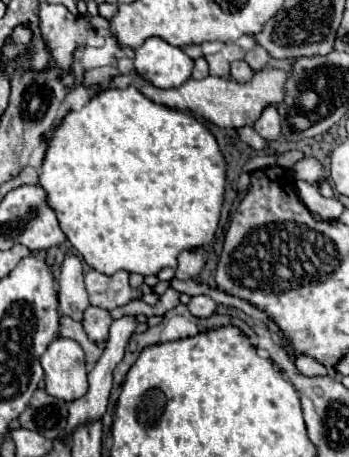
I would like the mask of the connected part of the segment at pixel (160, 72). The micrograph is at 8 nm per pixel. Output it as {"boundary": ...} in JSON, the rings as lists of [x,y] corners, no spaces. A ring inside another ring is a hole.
{"boundary":[[[151,37],[135,49],[133,65],[141,77],[159,89],[181,87],[193,71],[193,59],[159,37]]]}

